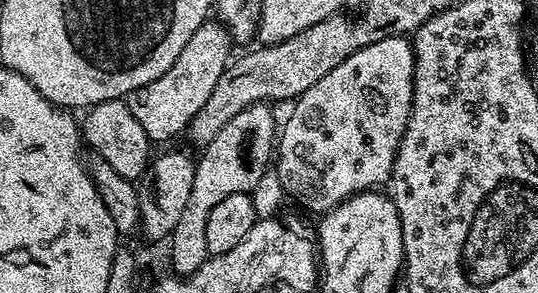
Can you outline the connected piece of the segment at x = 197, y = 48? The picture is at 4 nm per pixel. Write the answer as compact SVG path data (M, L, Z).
M204 22L200 29L196 29L196 33L192 33L192 41L184 45L184 50L180 57L176 57L168 73L156 77L156 81L148 81L148 85L130 94L128 102L132 117L140 121L144 133L148 133L152 141L174 139L181 131L183 134L189 128L192 117L200 113L204 101L208 101L212 89L216 89L216 81L220 81L220 73L224 73L231 62L230 47L232 48L231 40L217 22Z

